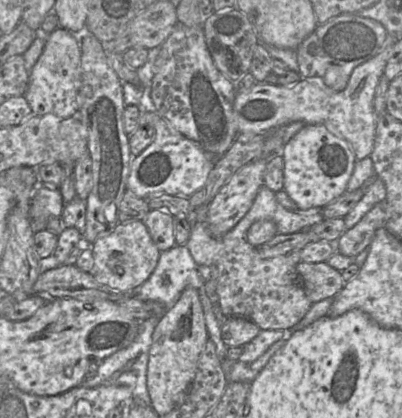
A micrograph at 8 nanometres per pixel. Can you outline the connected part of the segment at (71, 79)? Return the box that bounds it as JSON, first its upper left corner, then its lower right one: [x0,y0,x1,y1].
[24,27,82,119]

